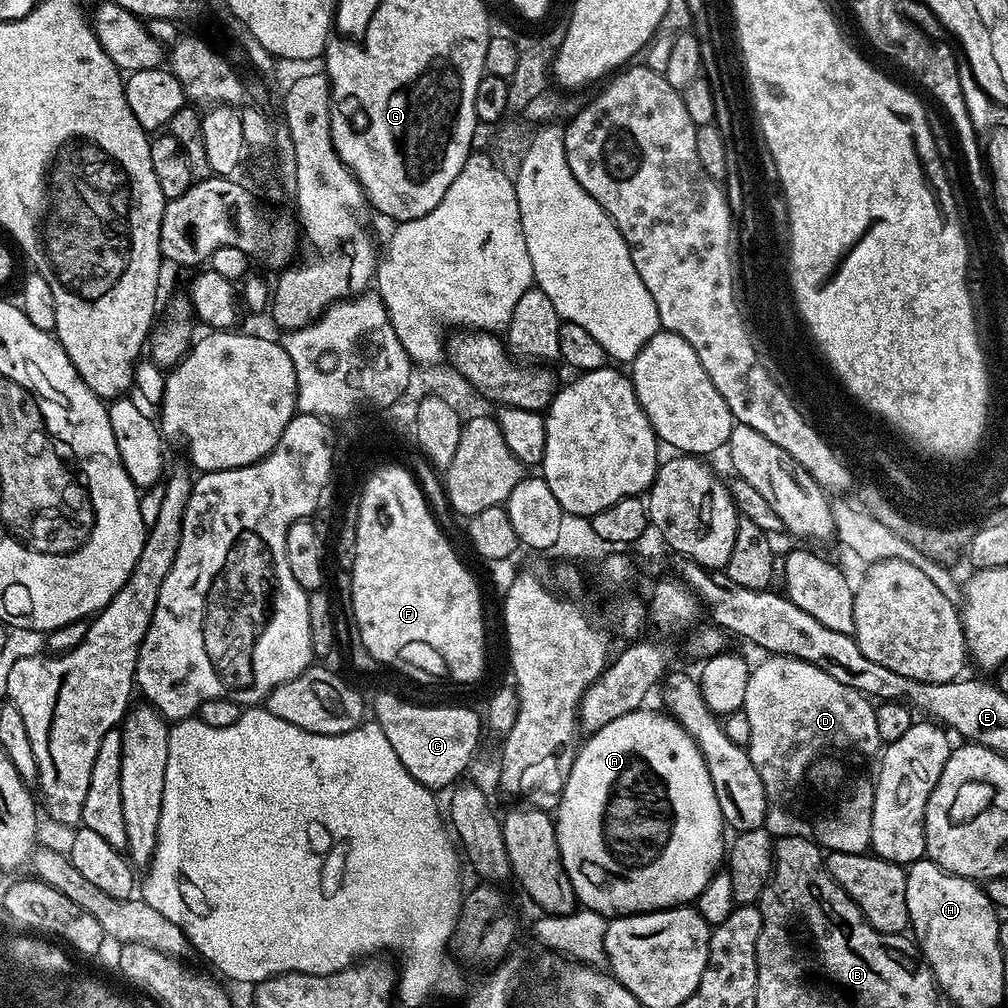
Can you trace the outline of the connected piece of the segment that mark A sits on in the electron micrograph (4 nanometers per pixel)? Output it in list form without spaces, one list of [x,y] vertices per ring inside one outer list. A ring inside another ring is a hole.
[[[641,706],[635,711],[622,714],[597,732],[587,737],[588,741],[579,745],[576,760],[564,783],[563,792],[559,793],[560,809],[554,812],[556,825],[556,841],[562,854],[562,862],[566,866],[566,874],[576,891],[577,901],[585,909],[605,914],[635,914],[637,912],[659,912],[662,908],[675,908],[695,901],[697,896],[708,885],[710,878],[716,874],[722,855],[726,850],[724,832],[726,825],[724,815],[718,806],[718,794],[714,794],[714,782],[710,782],[710,770],[706,768],[704,756],[700,753],[700,746],[681,724],[663,711],[651,712],[648,706]]]

